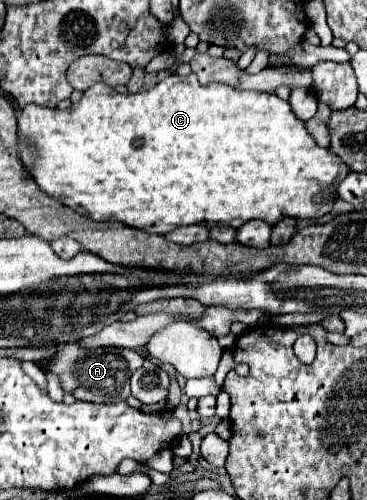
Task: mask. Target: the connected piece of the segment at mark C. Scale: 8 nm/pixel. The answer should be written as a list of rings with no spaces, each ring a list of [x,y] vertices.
[[[193,73],[187,77],[167,75],[153,89],[139,91],[135,95],[121,95],[105,83],[95,83],[93,87],[89,87],[83,93],[83,99],[79,103],[71,105],[69,109],[61,111],[61,109],[29,105],[19,113],[17,123],[19,123],[19,137],[23,141],[31,141],[31,145],[33,145],[33,149],[21,147],[21,159],[23,159],[25,167],[29,167],[37,185],[47,195],[63,201],[67,207],[71,207],[77,213],[87,215],[95,221],[121,221],[129,227],[135,227],[135,229],[147,231],[147,233],[157,233],[157,235],[165,235],[183,225],[203,225],[203,227],[231,225],[233,229],[237,229],[251,219],[261,219],[269,225],[277,225],[285,217],[293,217],[293,219],[321,217],[329,211],[331,203],[335,201],[335,185],[339,185],[343,181],[343,169],[345,169],[345,175],[351,173],[351,169],[343,163],[343,159],[339,159],[331,149],[323,149],[313,141],[313,137],[305,129],[305,123],[301,119],[297,119],[295,113],[291,111],[289,101],[279,99],[275,93],[237,91],[237,89],[233,89],[229,85],[221,85],[221,83],[211,83],[209,87],[201,87]]]

